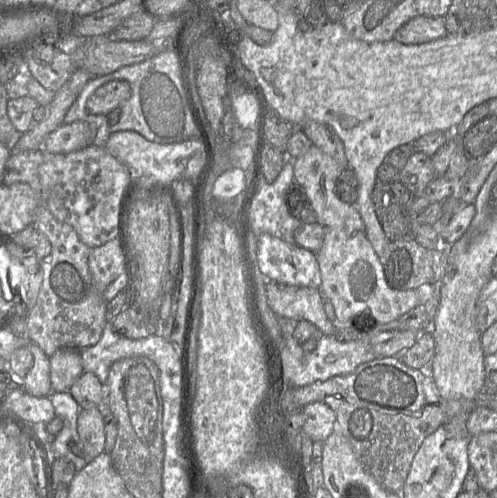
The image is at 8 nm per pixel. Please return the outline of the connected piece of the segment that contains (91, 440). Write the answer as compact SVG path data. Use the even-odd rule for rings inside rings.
M81 408L77 419L77 431L88 463L105 449L104 409Z

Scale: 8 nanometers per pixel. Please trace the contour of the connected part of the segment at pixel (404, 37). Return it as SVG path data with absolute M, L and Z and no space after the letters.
M417 16L400 27L394 39L406 45L423 44L448 34L444 16Z

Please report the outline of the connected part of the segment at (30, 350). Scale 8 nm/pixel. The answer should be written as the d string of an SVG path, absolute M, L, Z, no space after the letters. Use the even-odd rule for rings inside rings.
M29 343L26 346L16 349L8 360L10 369L13 371L11 377L14 382L21 386L21 389L34 397L49 396L53 393L50 382L50 363L49 357L35 343Z

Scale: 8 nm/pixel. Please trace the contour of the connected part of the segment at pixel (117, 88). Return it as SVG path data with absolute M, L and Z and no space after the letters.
M120 80L107 82L88 98L87 112L93 115L108 115L115 108L122 107L130 96L128 82Z

